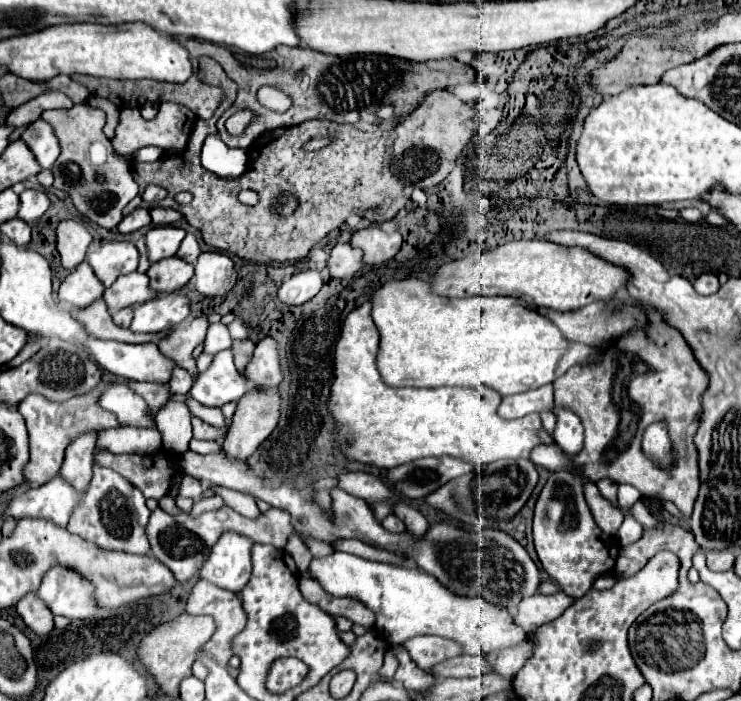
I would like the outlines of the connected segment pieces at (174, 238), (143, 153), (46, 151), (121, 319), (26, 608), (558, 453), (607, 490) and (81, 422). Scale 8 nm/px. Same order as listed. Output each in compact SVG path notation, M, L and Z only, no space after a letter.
M152 227L146 233L146 247L150 261L156 263L166 257L174 257L186 231L180 227Z
M155 146L144 147L140 149L140 151L136 151L134 155L128 155L126 159L130 161L132 157L134 159L138 159L138 161L156 161L156 159L160 159L164 154L164 151Z
M38 119L38 121L30 123L28 129L22 133L22 141L26 141L26 145L30 147L32 155L36 157L36 161L42 169L50 169L50 165L58 159L60 145L54 139L54 131L50 129L50 125L46 121Z
M126 307L126 309L120 309L120 311L116 311L114 315L112 315L112 319L114 319L114 323L118 325L118 327L124 327L124 329L128 329L130 327L130 323L132 323L132 309L130 307Z
M36 593L26 595L18 605L16 605L20 617L24 619L24 623L36 633L36 635L48 635L54 631L54 621L52 621L52 613L46 609L46 605L42 605L42 601L38 601Z
M536 445L530 451L530 461L536 463L536 465L546 467L550 471L562 469L562 465L568 467L568 459L566 459L566 455L562 453L562 449L558 445Z
M602 479L602 481L598 481L598 489L600 489L600 493L614 505L614 507L618 507L618 499L616 499L616 491L618 491L618 485L614 483L614 481L608 481L608 479Z
M112 383L98 385L90 395L86 393L82 397L74 397L64 403L50 403L34 393L18 405L20 415L26 419L26 427L30 435L30 463L24 469L26 481L44 485L54 475L58 475L64 461L64 451L74 441L74 437L80 437L82 433L90 433L90 431L118 427L118 421L114 421L114 413L106 413L104 409L98 409L98 393L102 393L102 389L110 385Z

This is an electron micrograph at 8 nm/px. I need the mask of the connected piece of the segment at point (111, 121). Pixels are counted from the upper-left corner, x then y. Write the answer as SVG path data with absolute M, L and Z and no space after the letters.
M88 97L86 99L88 105L92 107L98 107L106 113L106 125L104 125L104 133L108 139L114 137L114 129L118 125L118 107L112 103L112 101L106 101L106 99L100 99L100 97Z

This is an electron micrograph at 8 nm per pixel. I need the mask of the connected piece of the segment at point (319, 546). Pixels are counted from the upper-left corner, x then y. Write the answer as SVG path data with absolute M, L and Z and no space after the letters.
M308 541L308 549L312 551L314 557L326 557L326 555L330 555L330 553L334 551L332 545L328 545L328 543L320 543L320 541Z

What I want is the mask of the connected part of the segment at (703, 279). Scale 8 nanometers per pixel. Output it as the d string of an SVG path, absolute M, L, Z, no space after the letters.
M704 273L694 281L696 293L708 296L716 293L720 289L720 282L716 273Z

